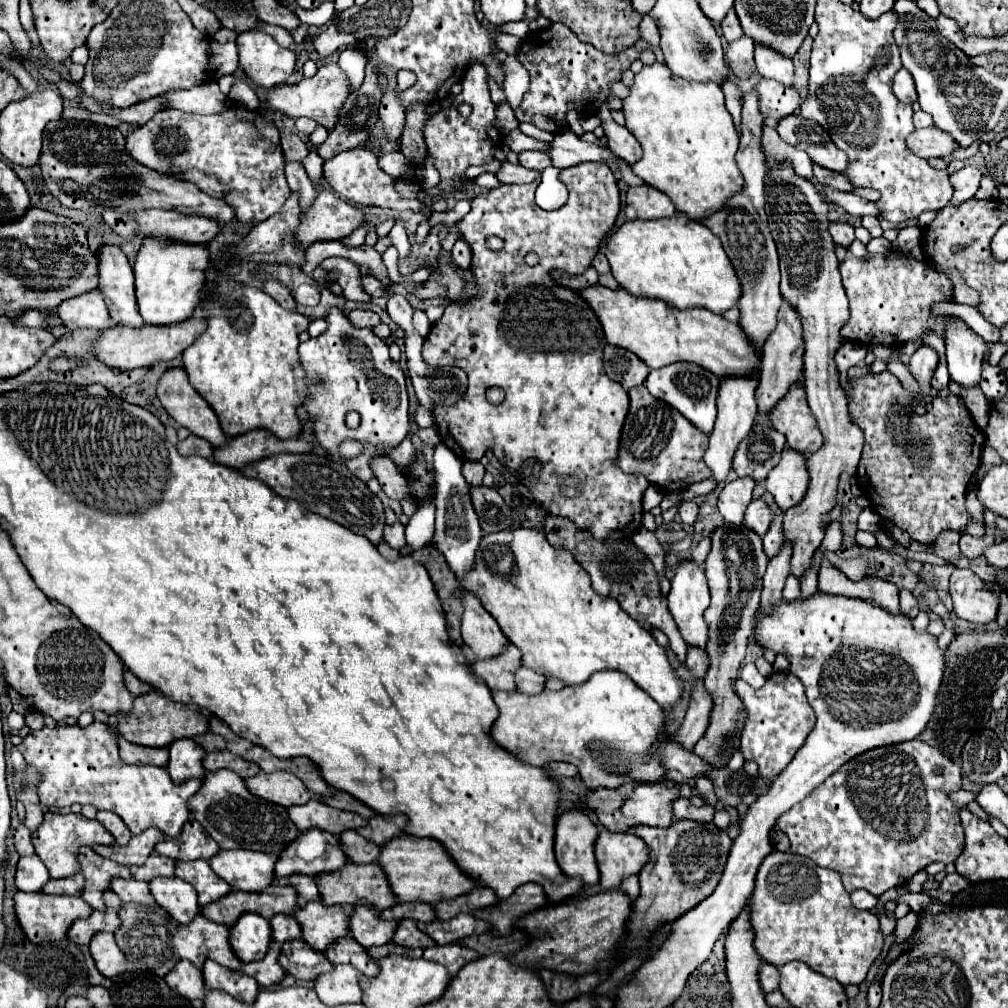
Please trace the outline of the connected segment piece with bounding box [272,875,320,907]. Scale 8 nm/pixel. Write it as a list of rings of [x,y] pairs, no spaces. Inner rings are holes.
[[[290,875],[284,879],[274,879],[274,885],[292,885],[298,891],[298,905],[304,907],[310,901],[320,901],[320,893],[316,881],[308,875]]]

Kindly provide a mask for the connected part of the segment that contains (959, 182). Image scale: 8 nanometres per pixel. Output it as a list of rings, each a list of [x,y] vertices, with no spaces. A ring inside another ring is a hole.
[[[966,165],[958,173],[950,175],[954,195],[952,195],[948,205],[960,205],[960,203],[972,199],[980,187],[980,179],[982,179],[982,171],[976,167],[970,167],[970,165]]]

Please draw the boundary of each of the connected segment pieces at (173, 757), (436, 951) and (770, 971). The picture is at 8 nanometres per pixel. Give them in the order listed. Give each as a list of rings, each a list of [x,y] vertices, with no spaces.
[[[178,739],[170,745],[168,773],[174,783],[184,783],[186,779],[204,779],[206,771],[202,765],[206,751],[192,739]]]
[[[436,945],[436,947],[426,949],[422,957],[428,959],[428,961],[444,965],[448,975],[454,977],[466,963],[476,961],[480,955],[472,949],[468,949],[468,947],[462,947],[462,945],[444,945],[444,947]]]
[[[762,963],[762,967],[760,967],[760,983],[762,983],[762,989],[766,993],[768,991],[776,991],[778,983],[780,983],[780,971],[778,971],[778,967],[774,967],[770,963]]]

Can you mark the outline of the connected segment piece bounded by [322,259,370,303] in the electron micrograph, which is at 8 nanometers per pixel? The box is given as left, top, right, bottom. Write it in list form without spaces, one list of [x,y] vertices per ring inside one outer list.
[[[326,259],[322,261],[322,267],[326,271],[336,273],[338,285],[342,287],[344,297],[348,301],[356,301],[356,303],[370,301],[370,295],[360,287],[360,271],[356,263],[352,263],[350,259]]]

